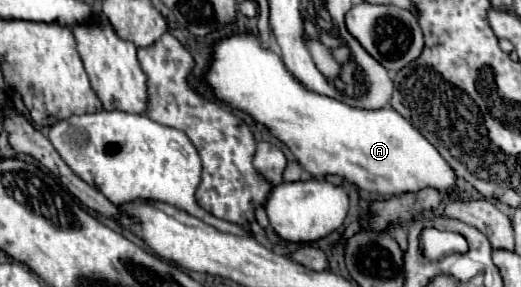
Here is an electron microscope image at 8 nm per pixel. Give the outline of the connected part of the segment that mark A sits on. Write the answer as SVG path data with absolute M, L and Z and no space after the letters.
M236 33L214 41L210 67L204 79L218 101L238 111L244 111L256 123L264 125L294 153L296 161L312 175L338 175L348 183L360 187L362 191L376 195L398 195L406 191L418 191L422 187L436 187L440 191L448 191L456 181L454 171L448 167L442 155L424 139L418 129L412 127L410 121L406 121L390 105L380 107L378 111L366 111L306 89L286 69L282 59L272 49L262 47L260 37L254 33Z

